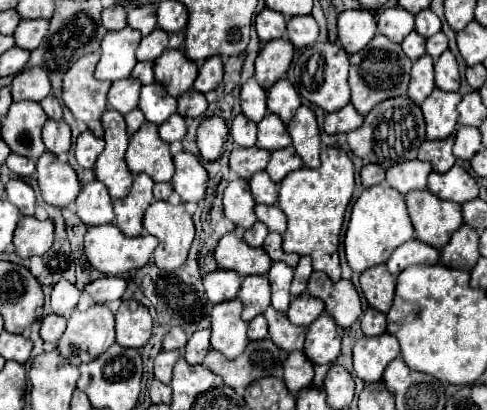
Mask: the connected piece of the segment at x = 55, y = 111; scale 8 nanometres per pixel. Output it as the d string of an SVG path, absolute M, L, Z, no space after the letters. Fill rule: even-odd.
M53 94L47 96L45 100L41 100L39 104L41 104L41 108L45 110L45 114L47 114L51 120L61 120L61 116L63 116L61 104L59 104L59 100L57 100Z

